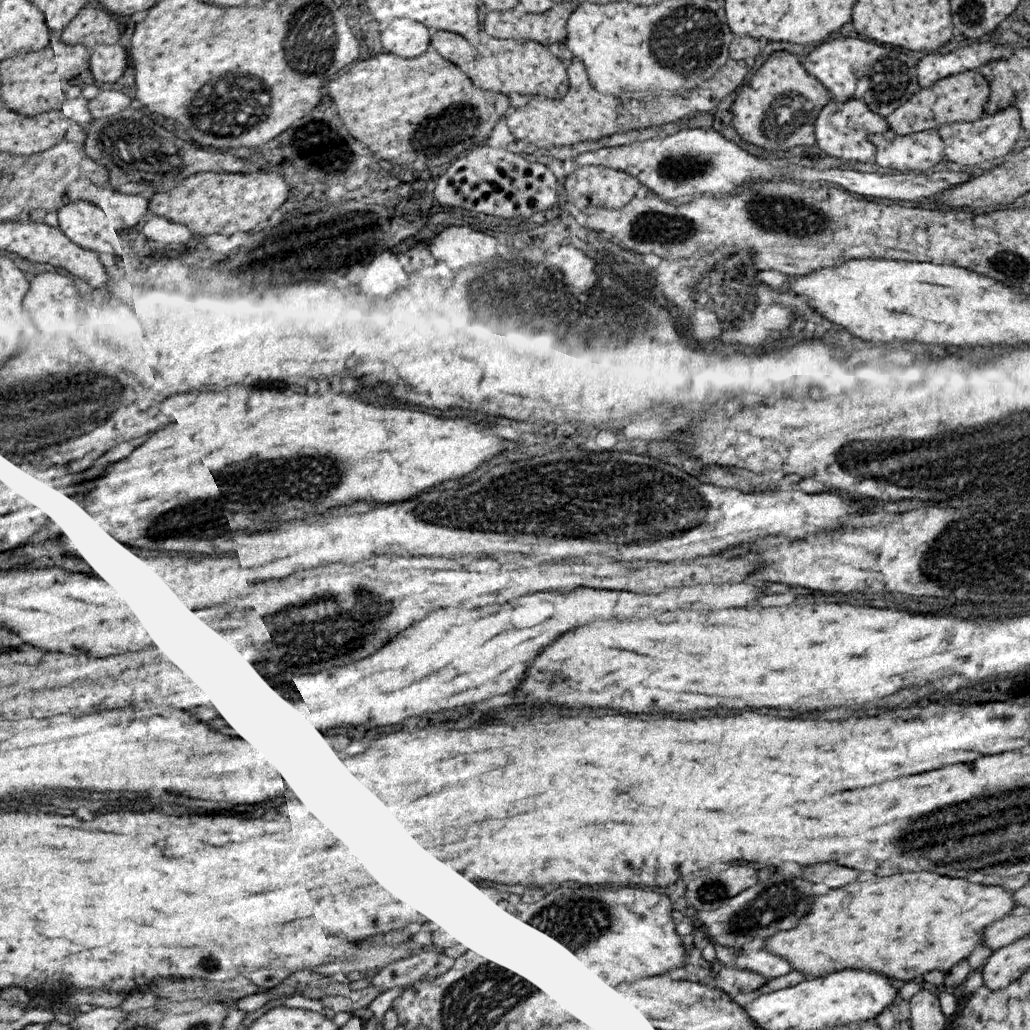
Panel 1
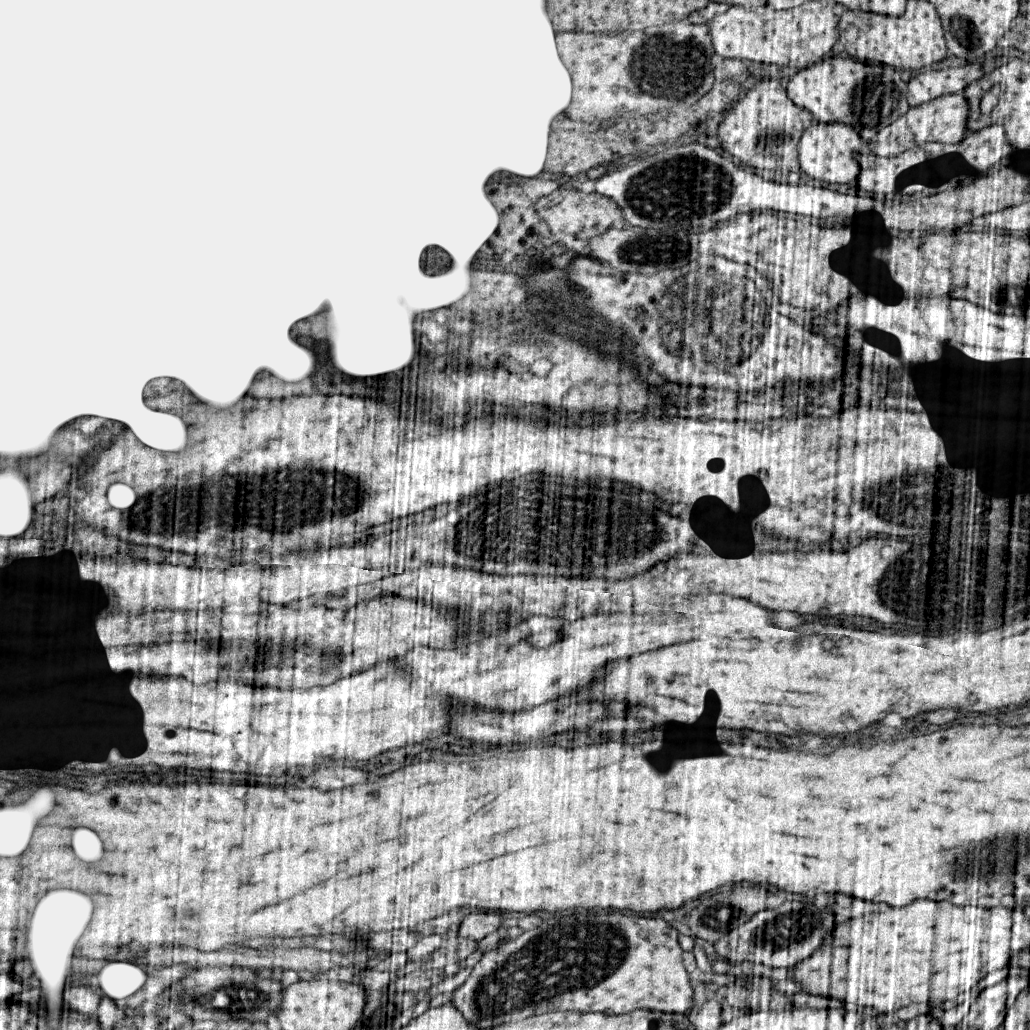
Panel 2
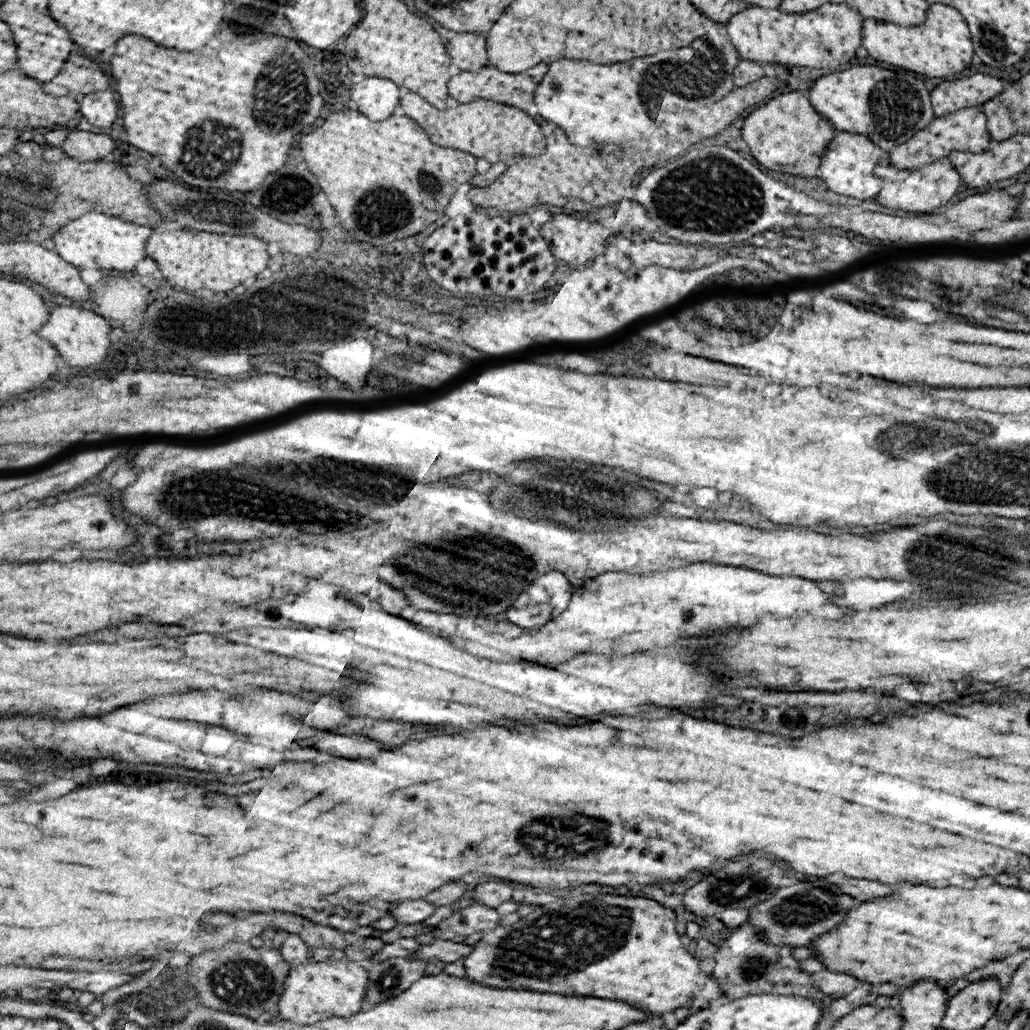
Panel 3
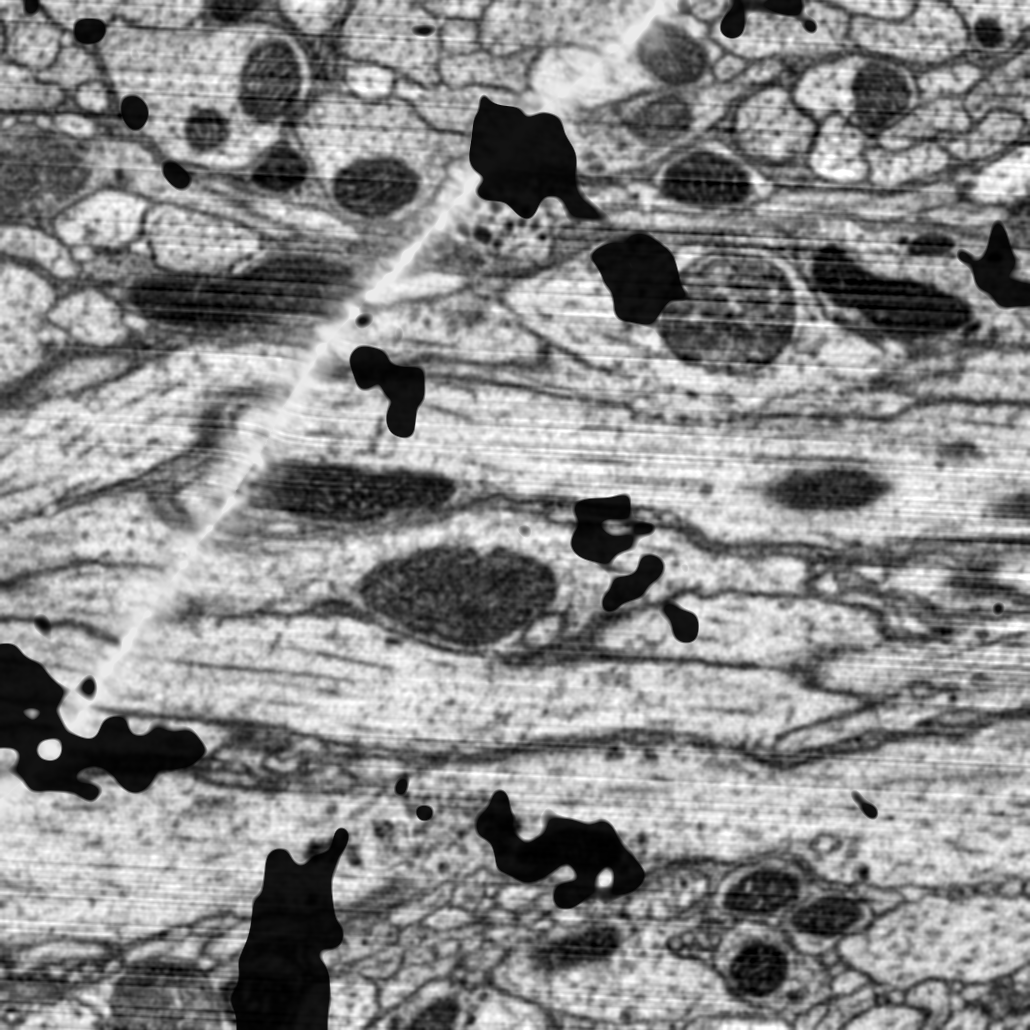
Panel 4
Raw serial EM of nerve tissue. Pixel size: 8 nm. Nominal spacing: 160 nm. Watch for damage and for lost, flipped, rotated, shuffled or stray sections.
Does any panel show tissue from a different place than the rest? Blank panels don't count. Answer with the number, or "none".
none

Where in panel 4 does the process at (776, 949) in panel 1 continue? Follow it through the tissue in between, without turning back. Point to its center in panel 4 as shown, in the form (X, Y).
(974, 941)

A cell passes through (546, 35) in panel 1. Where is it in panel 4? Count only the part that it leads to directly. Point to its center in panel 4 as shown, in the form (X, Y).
(482, 68)

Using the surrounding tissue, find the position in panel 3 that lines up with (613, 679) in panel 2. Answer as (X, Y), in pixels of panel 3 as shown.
(603, 651)

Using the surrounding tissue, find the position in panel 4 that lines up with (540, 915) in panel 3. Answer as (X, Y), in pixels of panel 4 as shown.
(539, 927)

